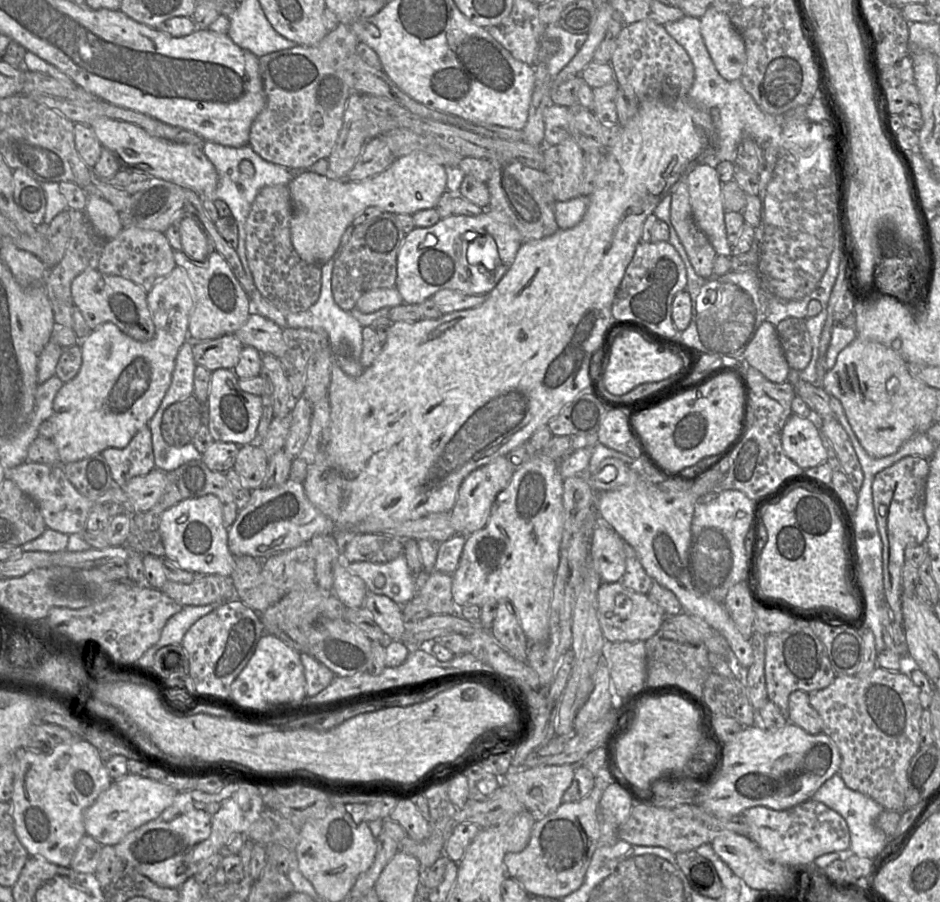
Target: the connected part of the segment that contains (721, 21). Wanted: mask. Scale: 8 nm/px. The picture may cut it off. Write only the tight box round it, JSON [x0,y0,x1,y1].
[700,6,746,81]

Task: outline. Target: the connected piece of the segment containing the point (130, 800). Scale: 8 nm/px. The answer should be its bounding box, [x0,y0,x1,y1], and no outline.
[85,774,177,846]

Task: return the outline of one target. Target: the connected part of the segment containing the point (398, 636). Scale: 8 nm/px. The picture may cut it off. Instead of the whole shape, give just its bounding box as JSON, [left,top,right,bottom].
[363,590,404,641]

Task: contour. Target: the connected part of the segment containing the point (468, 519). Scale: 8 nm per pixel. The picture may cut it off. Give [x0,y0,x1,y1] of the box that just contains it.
[450,456,515,536]

